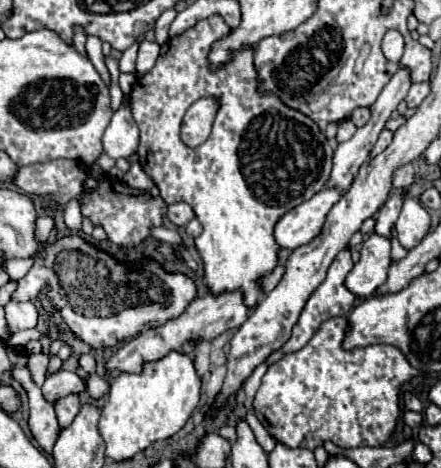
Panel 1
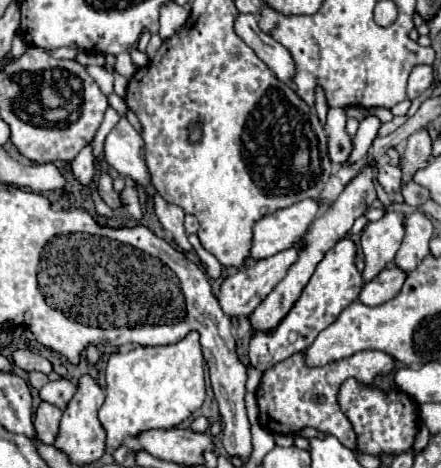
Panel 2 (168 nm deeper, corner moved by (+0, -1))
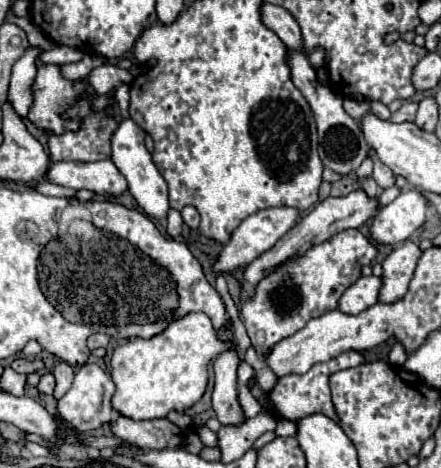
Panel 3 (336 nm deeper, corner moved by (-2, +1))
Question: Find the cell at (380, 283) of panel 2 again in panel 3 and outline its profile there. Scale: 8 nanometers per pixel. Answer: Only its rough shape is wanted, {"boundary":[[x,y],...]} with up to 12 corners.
{"boundary":[[361,276],[337,310],[359,314],[377,304],[381,278]]}

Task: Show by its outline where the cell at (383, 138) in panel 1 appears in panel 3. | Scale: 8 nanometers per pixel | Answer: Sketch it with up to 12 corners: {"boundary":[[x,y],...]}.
{"boundary":[[403,102],[391,116],[393,122],[413,122],[417,102]]}

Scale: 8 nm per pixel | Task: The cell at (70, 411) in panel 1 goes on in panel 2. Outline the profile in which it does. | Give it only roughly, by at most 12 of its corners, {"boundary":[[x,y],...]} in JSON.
{"boundary":[[65,378],[47,382],[41,400],[65,410],[77,386]]}

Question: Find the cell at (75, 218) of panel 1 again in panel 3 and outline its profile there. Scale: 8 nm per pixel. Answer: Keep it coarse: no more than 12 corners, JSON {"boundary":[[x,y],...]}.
{"boundary":[[97,66],[87,80],[97,94],[129,84],[133,76],[117,66]]}

